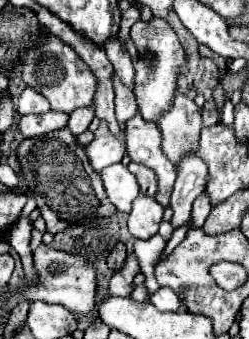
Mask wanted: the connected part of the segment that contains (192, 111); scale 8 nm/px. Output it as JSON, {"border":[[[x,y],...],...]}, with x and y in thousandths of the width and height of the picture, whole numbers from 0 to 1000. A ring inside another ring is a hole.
{"border":[[[711,268],[687,327],[671,327],[639,357],[639,381],[655,398],[647,440],[671,469],[703,481],[703,493],[719,493],[727,469],[751,451],[799,445],[807,375],[807,322],[783,310],[775,292]]]}

